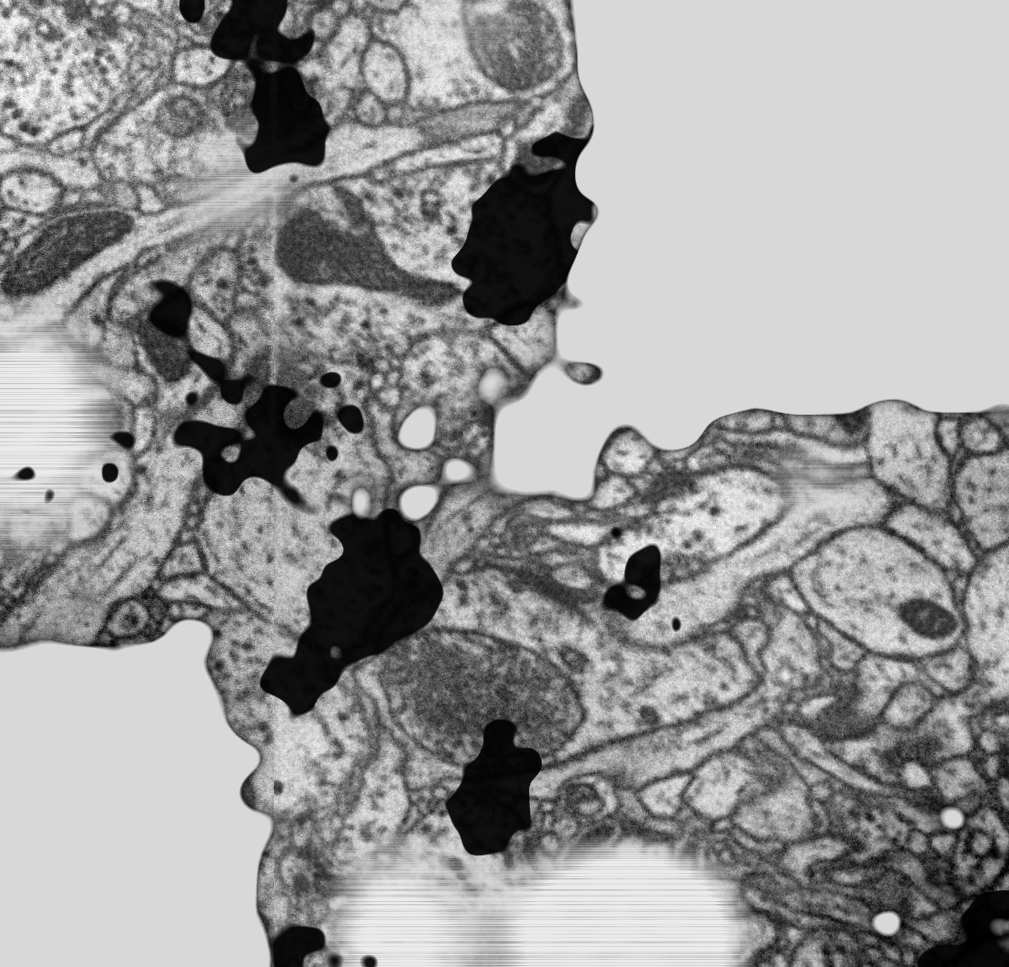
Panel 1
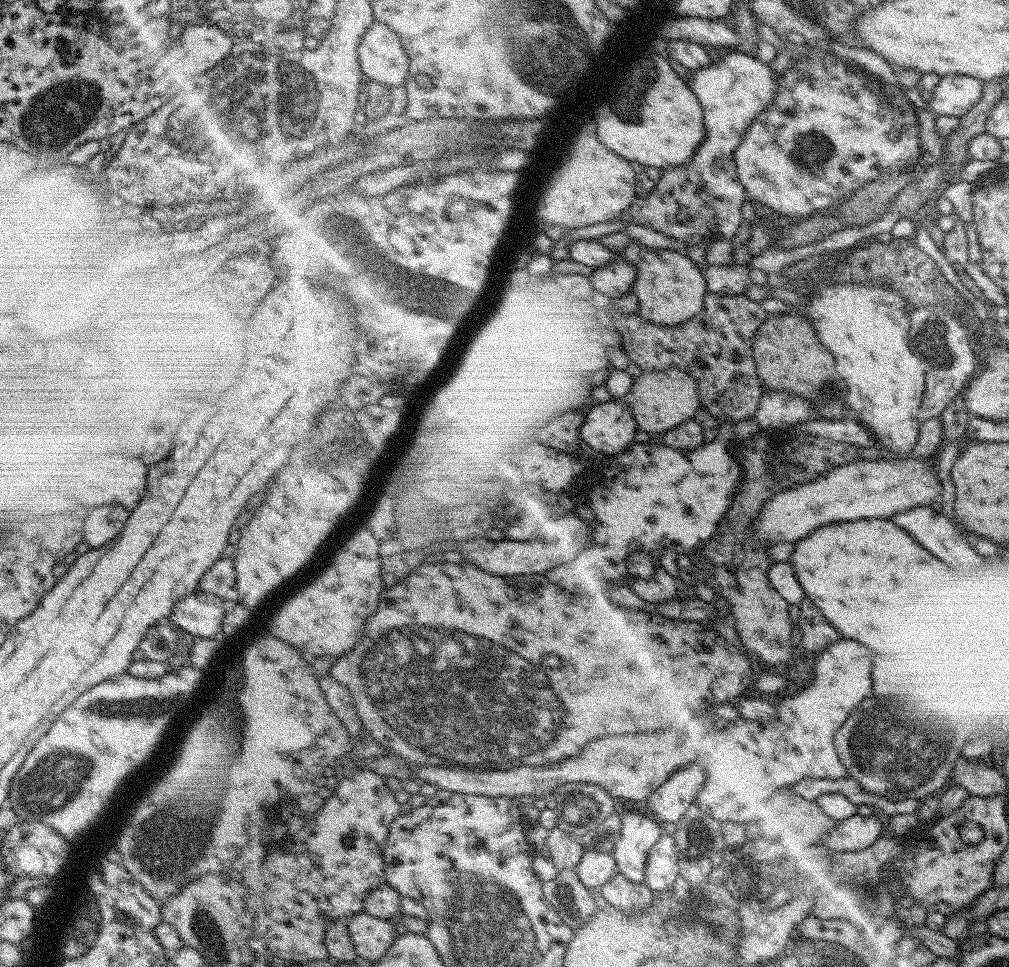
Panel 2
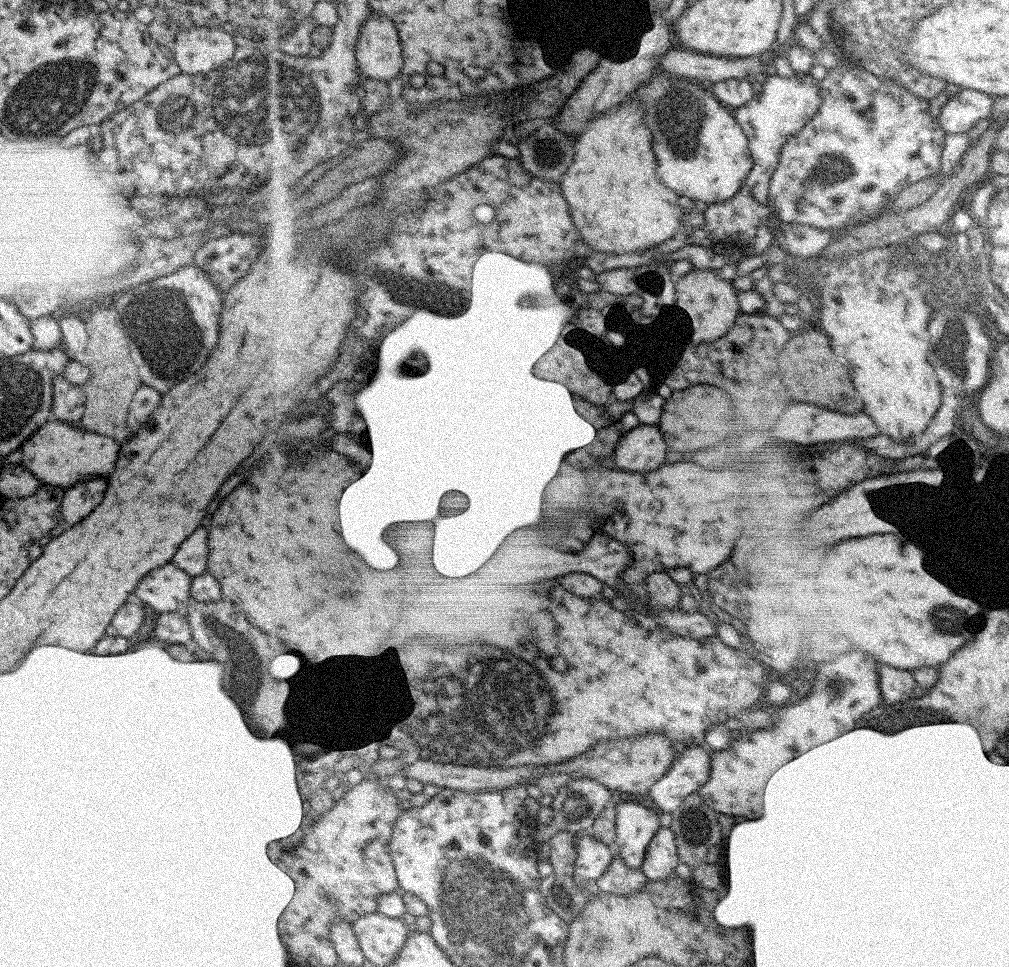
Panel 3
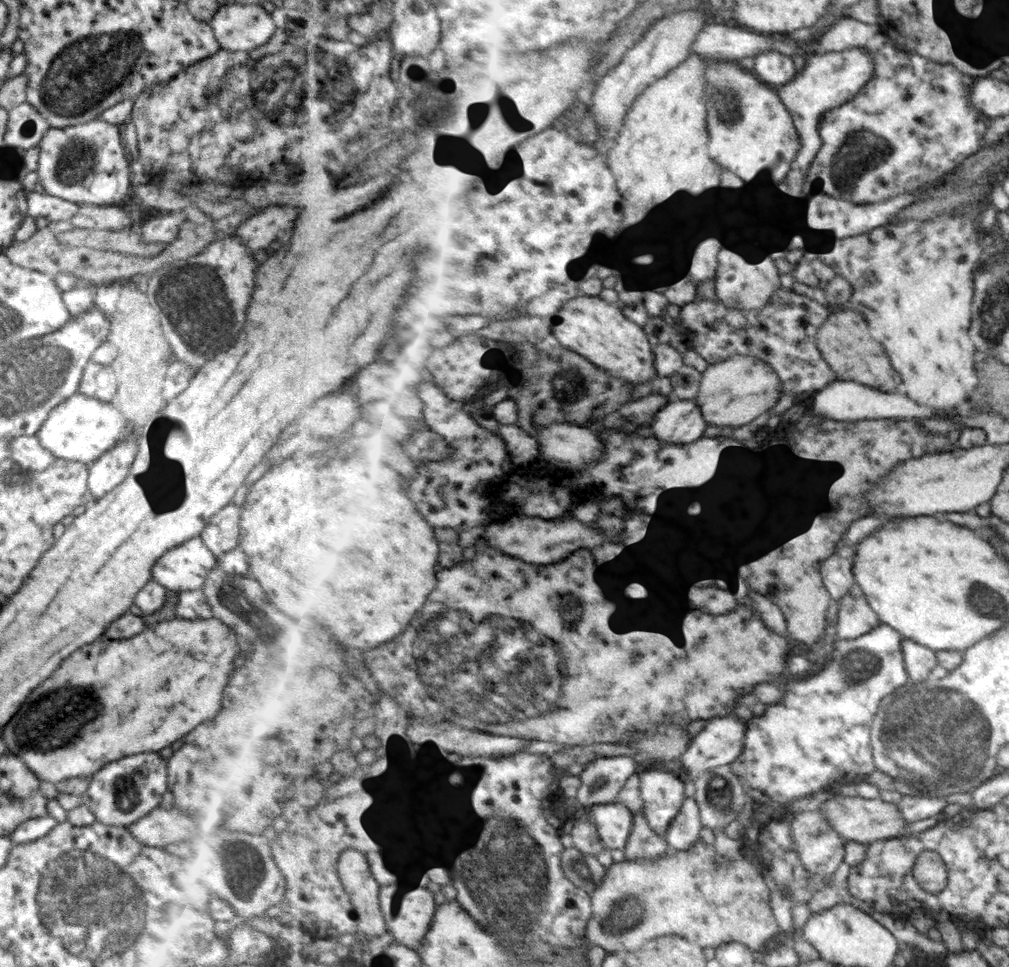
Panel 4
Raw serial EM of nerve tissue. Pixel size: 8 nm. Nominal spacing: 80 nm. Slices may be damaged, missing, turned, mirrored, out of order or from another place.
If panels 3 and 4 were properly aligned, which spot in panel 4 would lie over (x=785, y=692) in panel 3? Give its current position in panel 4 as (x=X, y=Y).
(x=814, y=670)

